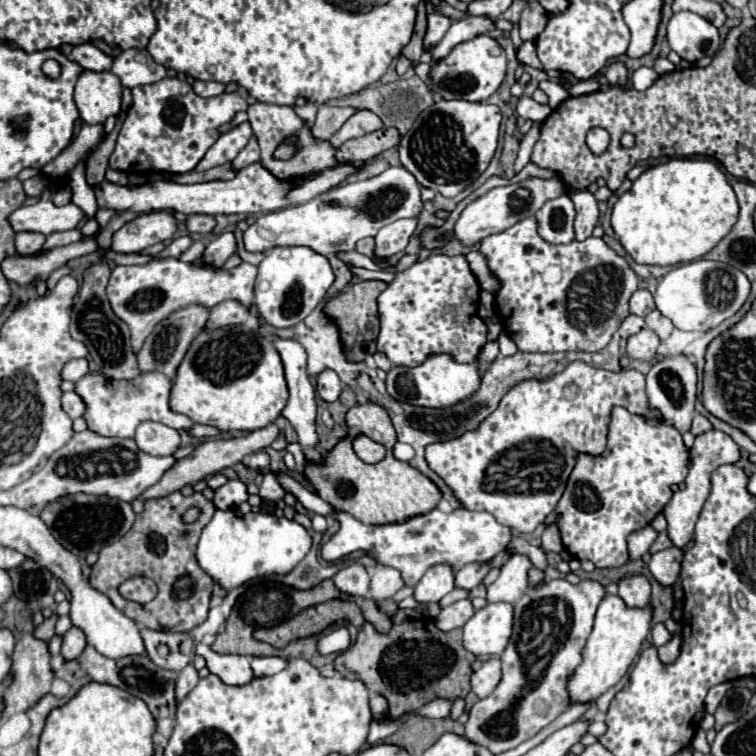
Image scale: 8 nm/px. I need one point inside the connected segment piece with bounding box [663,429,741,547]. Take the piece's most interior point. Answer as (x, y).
(714, 448)

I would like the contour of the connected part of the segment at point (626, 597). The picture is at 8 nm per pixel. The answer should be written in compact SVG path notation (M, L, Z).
M633 573L619 581L619 597L631 607L643 607L649 603L651 585L645 575Z

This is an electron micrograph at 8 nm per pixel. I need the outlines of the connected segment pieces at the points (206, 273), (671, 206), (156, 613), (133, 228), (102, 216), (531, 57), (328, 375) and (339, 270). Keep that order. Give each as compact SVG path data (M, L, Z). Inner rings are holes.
M161 259L161 261L149 261L145 265L115 267L107 285L107 297L115 315L127 321L131 329L131 343L135 345L135 353L137 353L145 337L151 333L151 329L175 309L187 307L191 303L213 307L225 299L237 299L245 307L251 307L255 277L257 277L257 267L249 263L241 263L233 269L211 271L211 269L193 267L191 263L183 263L179 259Z
M674 157L669 159L667 163L659 163L659 165L653 165L649 167L647 171L643 171L635 181L633 181L633 187L623 193L617 203L613 205L613 213L611 213L611 227L617 235L617 239L621 241L623 249L627 251L627 255L633 257L635 263L641 263L641 265L679 265L679 263L689 263L689 261L695 261L695 259L701 259L703 255L707 255L731 229L733 225L737 223L737 217L739 217L739 203L737 203L737 197L727 181L726 174L724 170L720 168L717 163L707 158L687 158L687 157Z
M177 491L177 493L171 493L167 497L145 501L145 509L143 509L143 513L137 515L133 527L117 543L111 543L111 545L107 545L99 551L99 561L93 565L93 571L91 571L91 577L89 577L91 585L95 585L95 589L103 591L121 613L125 613L135 623L139 623L147 629L157 629L157 631L191 631L191 629L195 629L197 625L201 625L207 619L209 599L211 599L211 591L213 591L213 579L199 567L197 557L195 557L195 549L197 549L199 535L201 535L203 527L211 521L213 513L215 513L215 505L209 499L205 499L203 493L193 493L191 497L183 497ZM191 507L199 507L201 515L193 523L185 523L183 513ZM137 575L153 579L155 585L159 587L157 597L153 601L145 603L145 605L129 601L129 599L121 597L121 593L119 593L119 585L125 579L131 579L131 577L137 577Z
M169 211L137 215L115 235L111 249L117 253L139 253L159 241L169 241L177 231L177 221Z
M99 209L99 211L97 211L97 215L95 215L95 221L99 223L99 229L97 229L97 233L95 233L95 235L91 235L91 237L97 237L97 235L107 227L109 219L111 219L115 213L117 213L115 209Z
M523 41L521 43L521 47L517 49L517 61L523 63L523 65L541 69L541 61L539 61L539 57L535 53L535 43L533 41Z
M325 369L317 375L317 393L323 401L335 401L341 395L341 379L335 371Z
M331 257L329 263L331 263L333 273L335 273L335 281L333 281L333 285L329 287L329 297L335 297L335 295L339 295L339 293L347 287L347 283L351 281L353 275L351 275L351 271L347 269L347 265L345 265L339 257Z

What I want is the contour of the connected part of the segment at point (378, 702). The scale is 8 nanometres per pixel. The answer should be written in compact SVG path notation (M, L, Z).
M373 693L371 699L369 699L369 707L371 707L373 719L385 719L385 715L387 715L387 701L383 697Z

